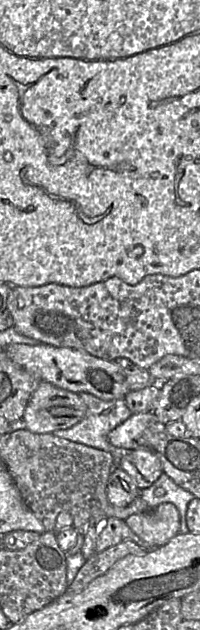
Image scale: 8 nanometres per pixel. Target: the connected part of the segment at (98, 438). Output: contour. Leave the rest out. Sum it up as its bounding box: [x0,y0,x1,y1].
[52,392,132,453]

